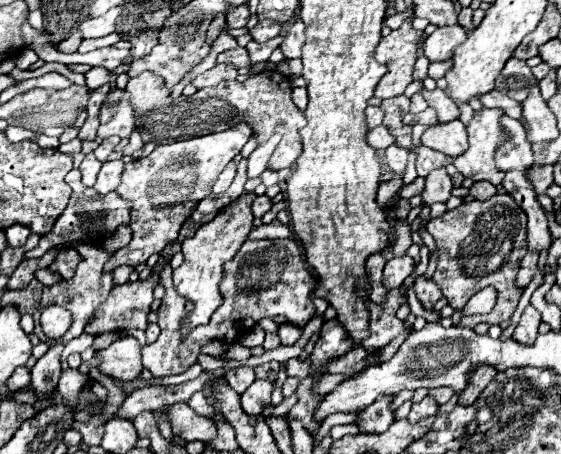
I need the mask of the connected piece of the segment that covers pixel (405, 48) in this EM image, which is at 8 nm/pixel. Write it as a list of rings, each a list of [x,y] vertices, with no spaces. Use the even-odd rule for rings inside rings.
[[[404,22],[398,30],[392,30],[376,48],[376,60],[388,66],[386,76],[378,82],[376,94],[378,98],[394,98],[400,96],[406,86],[412,82],[412,70],[416,62],[416,44],[422,32],[412,26],[412,22]]]

